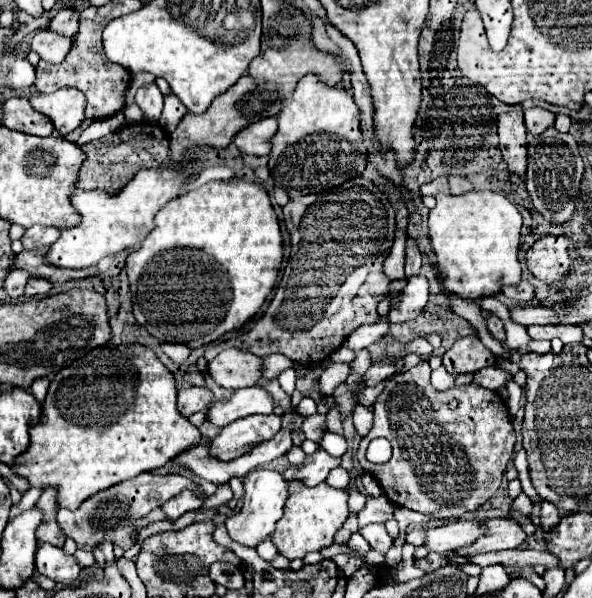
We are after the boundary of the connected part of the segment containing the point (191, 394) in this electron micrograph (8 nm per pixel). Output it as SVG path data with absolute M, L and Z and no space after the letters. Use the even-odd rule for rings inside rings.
M189 387L181 389L177 397L177 411L183 417L191 417L197 411L205 411L213 401L213 393L203 387Z

